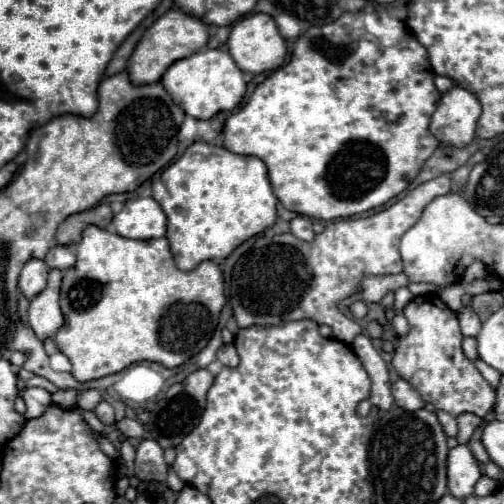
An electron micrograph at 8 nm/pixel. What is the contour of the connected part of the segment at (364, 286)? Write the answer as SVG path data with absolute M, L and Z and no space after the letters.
M403 273L397 275L381 275L381 277L363 277L359 285L359 293L365 303L379 303L389 291L399 287L407 287L409 279Z

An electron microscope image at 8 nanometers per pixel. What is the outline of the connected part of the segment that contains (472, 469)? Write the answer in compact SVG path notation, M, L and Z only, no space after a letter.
M457 445L449 449L447 457L447 479L449 479L449 493L463 499L473 493L475 483L481 479L481 467L473 457L467 445Z

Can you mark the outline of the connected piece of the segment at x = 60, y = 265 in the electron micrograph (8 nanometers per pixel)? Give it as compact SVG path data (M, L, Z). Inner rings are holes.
M55 245L55 247L49 249L49 253L47 253L47 257L45 257L45 263L47 263L47 267L51 267L51 269L71 269L71 267L75 265L73 249Z

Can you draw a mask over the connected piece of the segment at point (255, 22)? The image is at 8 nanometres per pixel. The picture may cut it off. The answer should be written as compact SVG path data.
M253 13L253 15L247 15L247 17L239 19L233 25L231 35L227 39L227 51L243 73L261 75L261 73L267 73L267 71L275 71L285 63L287 45L285 45L285 39L279 35L279 29L277 29L275 21L269 15Z

